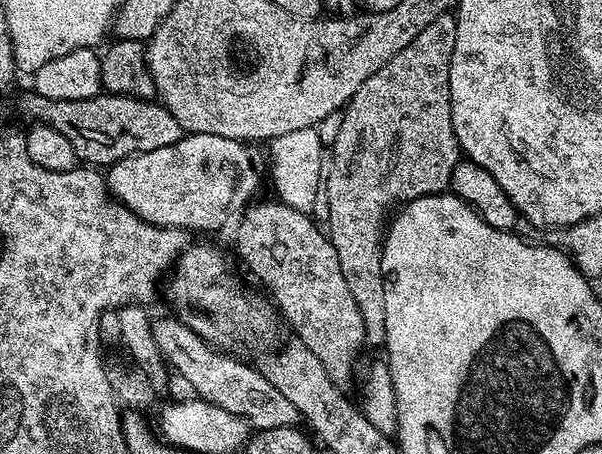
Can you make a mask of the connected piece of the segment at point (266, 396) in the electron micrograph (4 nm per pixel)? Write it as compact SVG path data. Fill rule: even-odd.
M174 315L155 317L152 320L153 338L168 366L180 373L191 384L191 389L200 401L208 401L217 407L225 407L233 415L247 422L252 430L272 429L273 427L298 426L301 418L299 409L269 383L269 379L258 368L246 365L243 359L220 351L201 339L189 327L185 327Z

